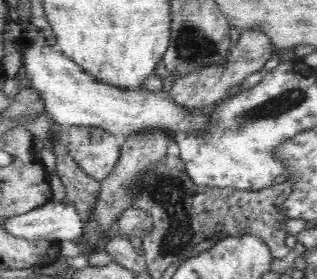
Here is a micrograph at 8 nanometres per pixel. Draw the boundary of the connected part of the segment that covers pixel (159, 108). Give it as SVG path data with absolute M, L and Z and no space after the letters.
M20 40L16 44L24 61L26 77L31 80L30 88L37 89L42 94L42 99L45 101L44 109L49 114L53 114L56 123L64 129L77 125L101 128L118 137L122 142L127 137L138 137L141 133L147 135L154 132L164 133L176 142L188 136L205 139L207 129L211 129L213 117L218 113L219 107L241 93L257 88L268 72L265 68L260 69L241 82L237 93L227 92L210 106L191 109L175 102L170 94L163 90L124 89L122 86L101 82L95 76L85 72L75 63L75 60L65 56L56 48L45 46L42 41L33 44Z

